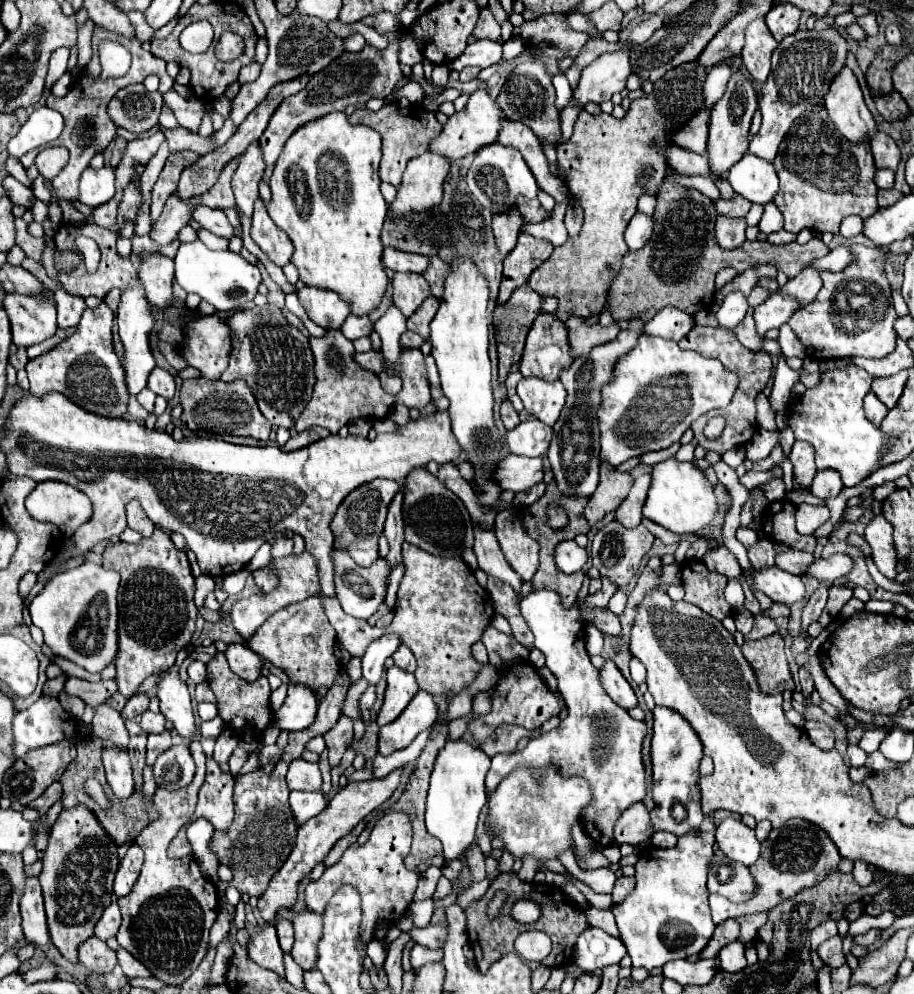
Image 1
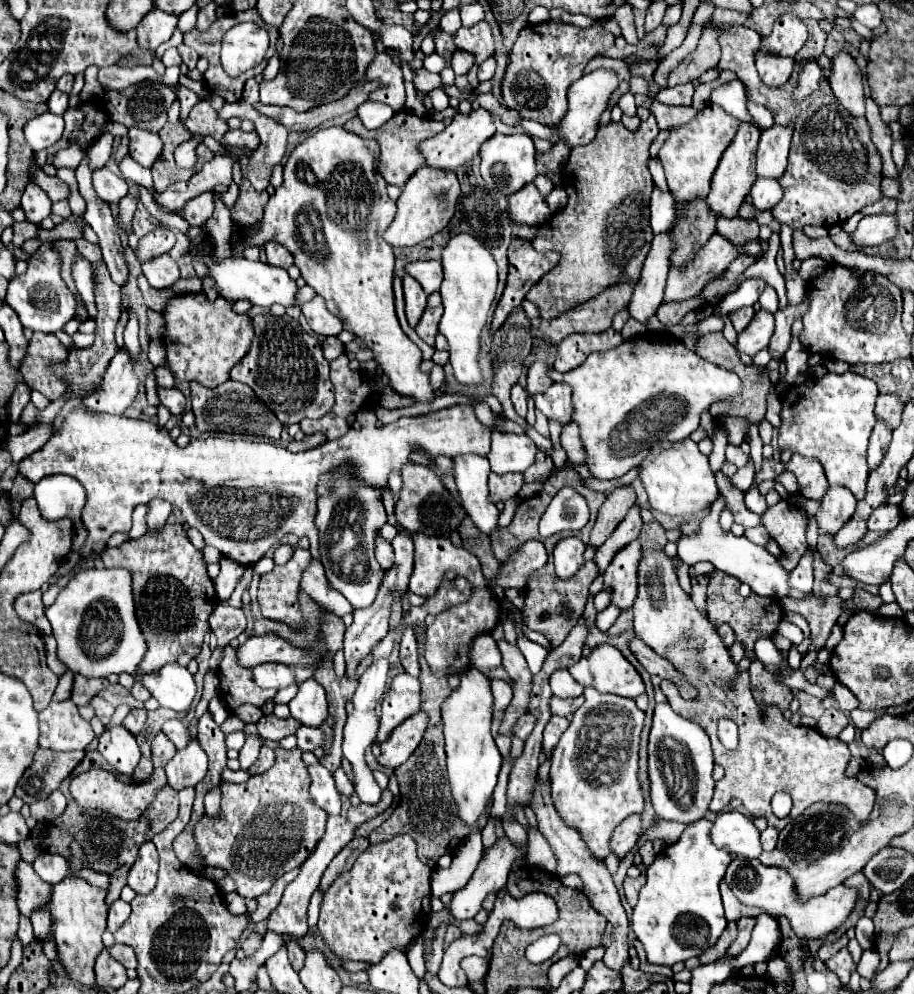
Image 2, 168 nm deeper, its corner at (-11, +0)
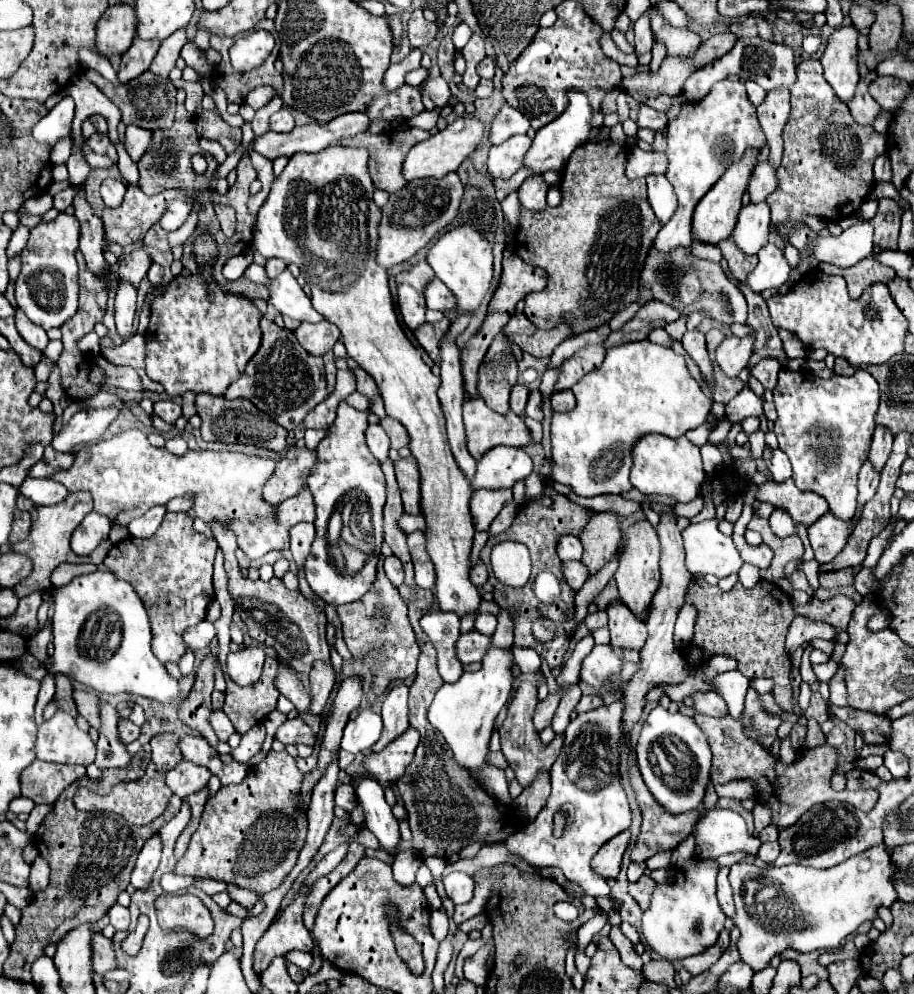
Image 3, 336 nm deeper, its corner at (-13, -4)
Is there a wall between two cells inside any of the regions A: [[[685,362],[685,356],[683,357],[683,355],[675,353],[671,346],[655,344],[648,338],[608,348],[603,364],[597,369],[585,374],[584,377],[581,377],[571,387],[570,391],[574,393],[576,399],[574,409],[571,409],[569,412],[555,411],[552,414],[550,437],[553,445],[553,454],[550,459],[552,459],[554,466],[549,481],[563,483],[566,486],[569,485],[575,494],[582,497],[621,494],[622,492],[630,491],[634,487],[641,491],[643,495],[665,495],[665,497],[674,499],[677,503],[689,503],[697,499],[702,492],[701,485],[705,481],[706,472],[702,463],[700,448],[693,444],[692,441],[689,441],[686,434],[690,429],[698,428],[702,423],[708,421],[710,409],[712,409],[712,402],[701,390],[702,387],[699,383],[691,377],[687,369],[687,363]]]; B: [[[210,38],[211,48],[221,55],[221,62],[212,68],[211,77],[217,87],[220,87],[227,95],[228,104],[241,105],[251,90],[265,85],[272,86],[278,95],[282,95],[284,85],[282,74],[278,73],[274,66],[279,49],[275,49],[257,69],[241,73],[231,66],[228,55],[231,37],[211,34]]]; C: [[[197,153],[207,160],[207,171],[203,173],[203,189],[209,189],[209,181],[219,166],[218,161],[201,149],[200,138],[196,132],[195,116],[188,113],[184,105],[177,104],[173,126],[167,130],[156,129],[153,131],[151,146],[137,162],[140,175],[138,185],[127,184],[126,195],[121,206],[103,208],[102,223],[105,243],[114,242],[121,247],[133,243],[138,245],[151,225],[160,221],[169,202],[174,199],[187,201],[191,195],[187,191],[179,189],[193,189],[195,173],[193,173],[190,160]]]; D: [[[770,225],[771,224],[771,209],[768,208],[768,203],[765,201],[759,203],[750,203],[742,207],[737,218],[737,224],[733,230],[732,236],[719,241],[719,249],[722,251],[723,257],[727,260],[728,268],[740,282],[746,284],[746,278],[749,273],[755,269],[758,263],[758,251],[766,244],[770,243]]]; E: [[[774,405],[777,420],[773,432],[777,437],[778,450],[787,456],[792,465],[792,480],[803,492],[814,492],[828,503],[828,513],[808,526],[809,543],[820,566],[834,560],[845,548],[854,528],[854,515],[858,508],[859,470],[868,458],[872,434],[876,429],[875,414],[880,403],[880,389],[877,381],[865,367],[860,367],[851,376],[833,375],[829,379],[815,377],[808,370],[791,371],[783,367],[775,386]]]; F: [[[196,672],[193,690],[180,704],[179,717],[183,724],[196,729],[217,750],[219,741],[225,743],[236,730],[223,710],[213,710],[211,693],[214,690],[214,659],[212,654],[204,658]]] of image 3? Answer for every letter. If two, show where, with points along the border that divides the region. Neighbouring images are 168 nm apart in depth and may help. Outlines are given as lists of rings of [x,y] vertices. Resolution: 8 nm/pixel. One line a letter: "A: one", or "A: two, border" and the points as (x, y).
A: two, border (685, 436), (644, 435), (631, 453), (629, 481), (633, 486)
B: one
C: two, border (138, 185), (149, 195), (158, 193), (165, 188), (174, 187), (178, 189)
D: two, border (732, 236), (731, 239), (745, 254), (755, 254)
E: two, border (828, 510), (839, 519), (851, 520)
F: two, border (214, 710), (210, 714), (209, 722), (219, 740)

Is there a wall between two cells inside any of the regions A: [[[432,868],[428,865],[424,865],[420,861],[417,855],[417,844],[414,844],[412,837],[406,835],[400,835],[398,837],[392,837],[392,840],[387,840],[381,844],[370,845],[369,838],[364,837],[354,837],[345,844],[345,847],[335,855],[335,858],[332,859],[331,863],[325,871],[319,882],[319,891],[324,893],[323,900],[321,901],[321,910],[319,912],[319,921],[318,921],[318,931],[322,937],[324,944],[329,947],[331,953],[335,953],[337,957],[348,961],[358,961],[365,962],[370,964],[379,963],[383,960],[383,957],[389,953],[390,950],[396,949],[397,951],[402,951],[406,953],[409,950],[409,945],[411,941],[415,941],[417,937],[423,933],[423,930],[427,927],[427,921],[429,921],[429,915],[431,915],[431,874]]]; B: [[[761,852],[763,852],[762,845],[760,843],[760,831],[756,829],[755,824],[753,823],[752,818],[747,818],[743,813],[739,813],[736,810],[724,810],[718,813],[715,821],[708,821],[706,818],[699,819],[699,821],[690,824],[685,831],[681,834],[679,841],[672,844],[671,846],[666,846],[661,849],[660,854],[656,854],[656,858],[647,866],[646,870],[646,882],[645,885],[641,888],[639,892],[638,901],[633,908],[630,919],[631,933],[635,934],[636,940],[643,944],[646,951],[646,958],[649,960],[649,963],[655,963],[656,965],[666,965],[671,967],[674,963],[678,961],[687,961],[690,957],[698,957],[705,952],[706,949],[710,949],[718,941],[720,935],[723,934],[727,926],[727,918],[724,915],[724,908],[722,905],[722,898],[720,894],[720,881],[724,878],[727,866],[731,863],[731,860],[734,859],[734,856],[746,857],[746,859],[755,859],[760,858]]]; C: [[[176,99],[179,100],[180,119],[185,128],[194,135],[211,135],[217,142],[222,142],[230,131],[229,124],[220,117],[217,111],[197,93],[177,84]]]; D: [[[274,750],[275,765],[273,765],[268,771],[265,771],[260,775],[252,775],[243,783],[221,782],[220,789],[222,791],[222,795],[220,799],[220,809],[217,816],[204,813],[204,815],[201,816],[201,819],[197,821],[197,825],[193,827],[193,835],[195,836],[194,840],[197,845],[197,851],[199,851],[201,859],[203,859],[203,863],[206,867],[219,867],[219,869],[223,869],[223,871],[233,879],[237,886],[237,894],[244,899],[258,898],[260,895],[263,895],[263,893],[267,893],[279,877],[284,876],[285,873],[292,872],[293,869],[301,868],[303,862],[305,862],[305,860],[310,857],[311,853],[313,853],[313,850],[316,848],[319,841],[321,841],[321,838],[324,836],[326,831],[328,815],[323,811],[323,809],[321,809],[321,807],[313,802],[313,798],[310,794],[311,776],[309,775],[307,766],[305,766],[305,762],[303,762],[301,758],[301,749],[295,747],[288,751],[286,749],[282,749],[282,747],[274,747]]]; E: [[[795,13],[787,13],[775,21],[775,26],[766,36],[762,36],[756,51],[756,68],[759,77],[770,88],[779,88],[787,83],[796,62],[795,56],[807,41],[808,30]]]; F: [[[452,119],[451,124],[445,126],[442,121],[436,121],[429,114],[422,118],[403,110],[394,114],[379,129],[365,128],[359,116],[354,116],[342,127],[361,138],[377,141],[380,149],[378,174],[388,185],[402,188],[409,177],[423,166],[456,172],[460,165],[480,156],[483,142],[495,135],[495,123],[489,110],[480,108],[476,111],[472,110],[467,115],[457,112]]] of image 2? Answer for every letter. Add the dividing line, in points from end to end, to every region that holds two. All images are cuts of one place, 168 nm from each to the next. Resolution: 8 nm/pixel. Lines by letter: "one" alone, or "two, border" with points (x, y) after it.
A: two, border (369, 843), (354, 860), (350, 868), (343, 872), (326, 889), (324, 894)
B: two, border (712, 822), (709, 829), (709, 839), (718, 848), (726, 850), (733, 856)
C: two, border (202, 99), (190, 110), (184, 124)
D: one
E: two, border (757, 55), (759, 53), (767, 53), (794, 58)
F: two, border (445, 127), (437, 134), (424, 139), (417, 146), (417, 151), (426, 165)

